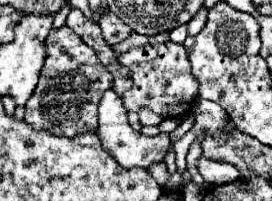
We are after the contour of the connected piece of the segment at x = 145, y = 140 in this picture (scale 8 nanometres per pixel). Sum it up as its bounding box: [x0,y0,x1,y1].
[98,90,170,168]

